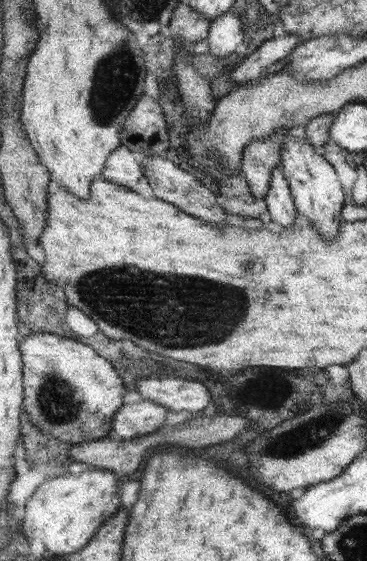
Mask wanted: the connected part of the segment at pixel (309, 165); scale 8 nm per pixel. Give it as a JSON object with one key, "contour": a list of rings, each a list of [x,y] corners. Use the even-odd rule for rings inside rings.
{"contour":[[[291,129],[284,139],[284,151],[282,151],[282,168],[289,181],[293,200],[297,206],[299,216],[305,216],[306,221],[314,223],[324,239],[335,239],[340,232],[340,225],[345,220],[343,211],[345,208],[345,191],[339,183],[337,171],[329,163],[326,155],[319,155],[313,150],[308,137],[302,131]]]}

